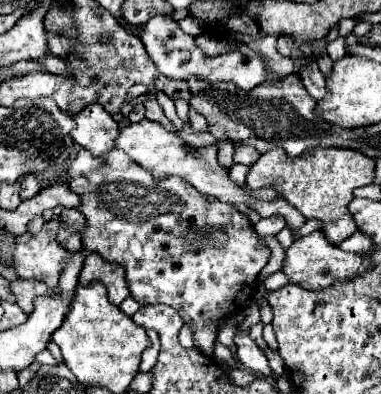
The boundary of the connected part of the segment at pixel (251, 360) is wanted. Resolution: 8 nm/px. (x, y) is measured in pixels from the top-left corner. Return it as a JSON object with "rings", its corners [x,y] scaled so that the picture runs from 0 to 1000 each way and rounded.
{"rings":[[[622,843],[617,873],[622,873],[622,914],[627,914],[643,934],[654,934],[654,939],[664,939],[664,944],[675,944],[675,949],[685,949],[685,954],[706,954],[706,949],[711,949],[711,934],[706,934],[706,919],[701,919],[701,909],[696,909],[696,898],[690,898],[690,893],[680,888],[680,878],[654,858],[654,848]]]}

